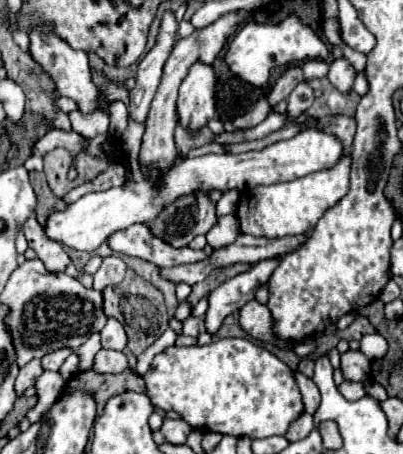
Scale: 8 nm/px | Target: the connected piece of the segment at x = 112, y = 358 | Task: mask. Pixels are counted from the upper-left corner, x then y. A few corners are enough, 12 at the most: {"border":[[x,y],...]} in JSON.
{"border":[[99,349],[91,369],[121,373],[127,357],[121,351]]}

